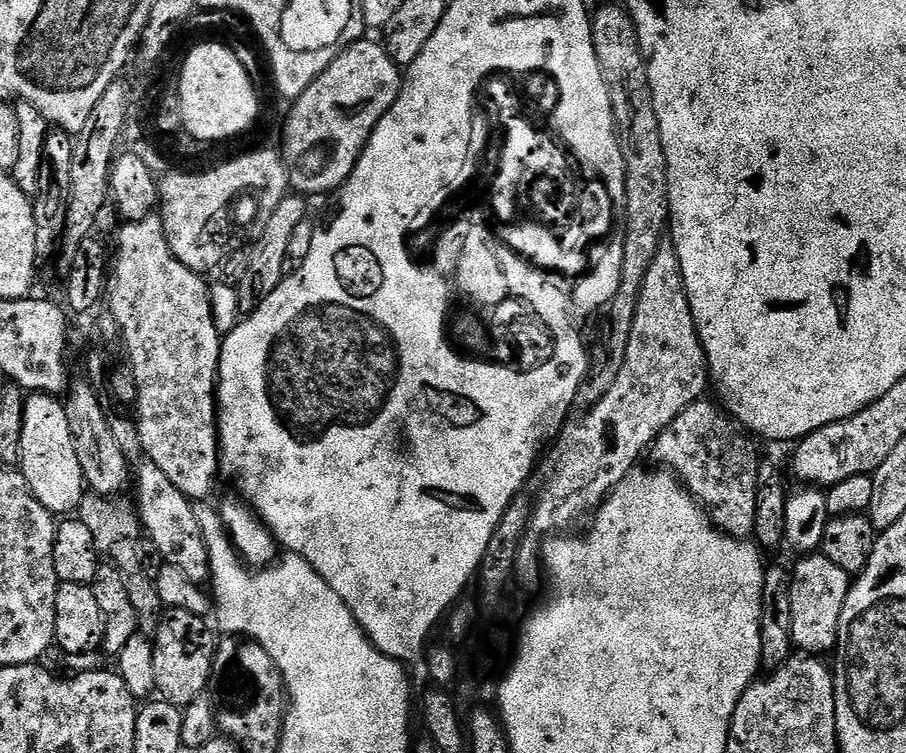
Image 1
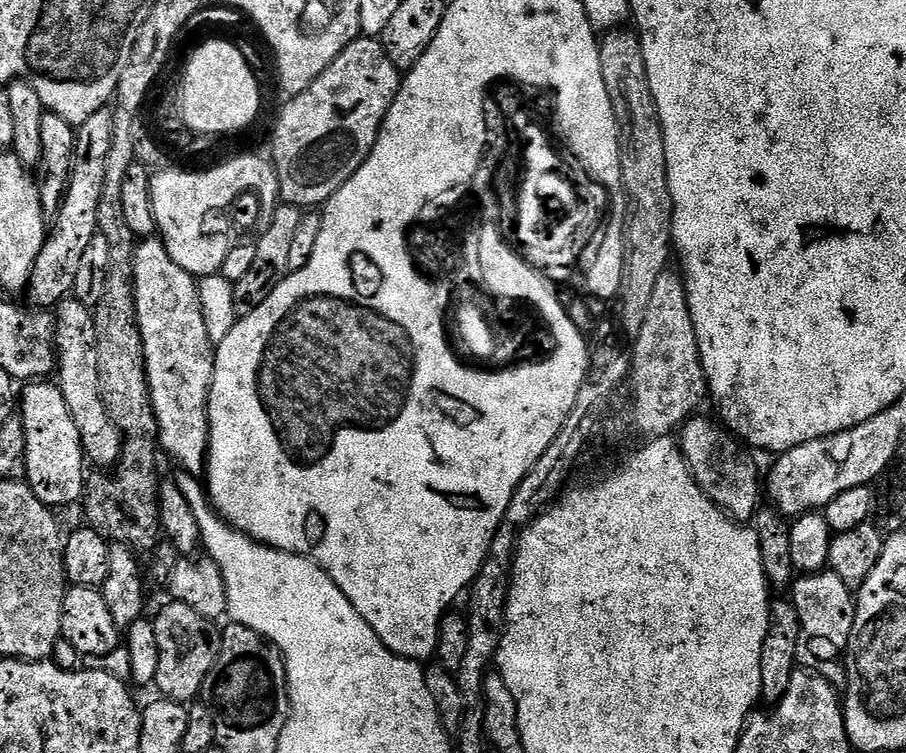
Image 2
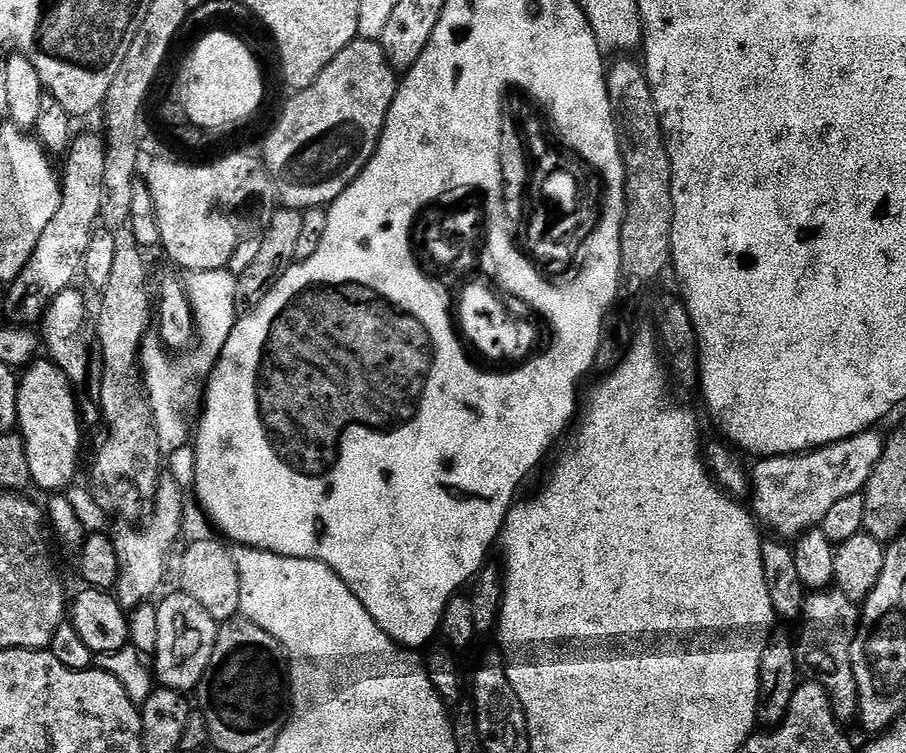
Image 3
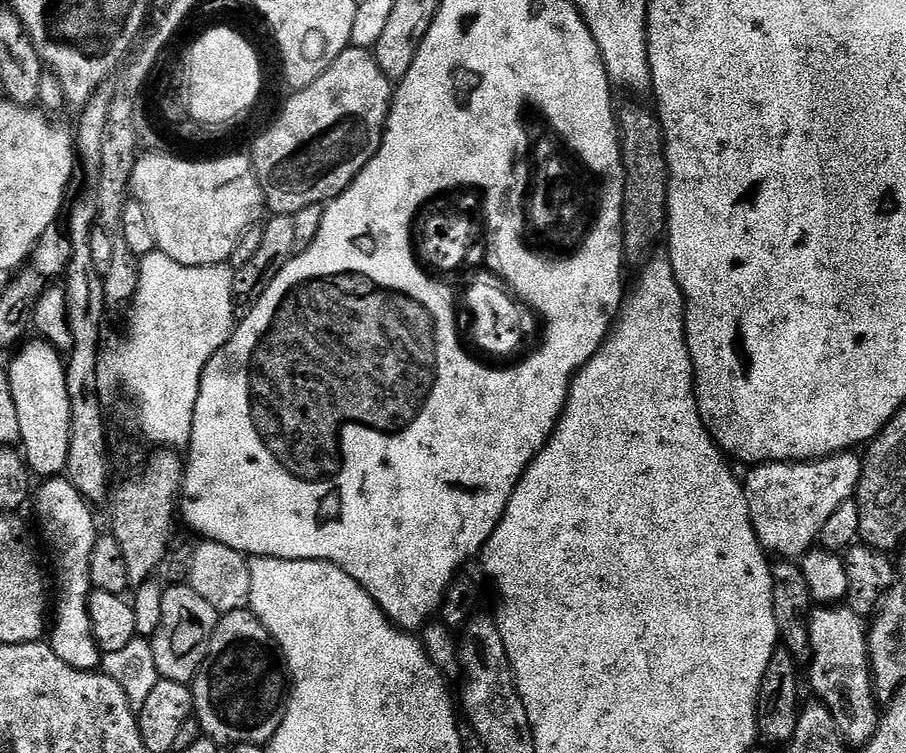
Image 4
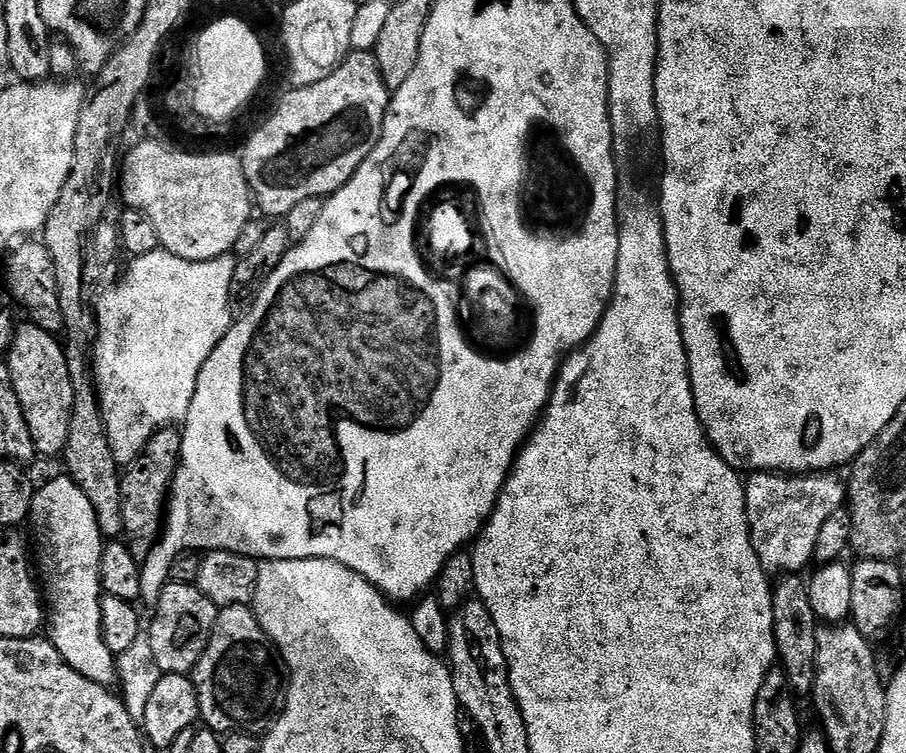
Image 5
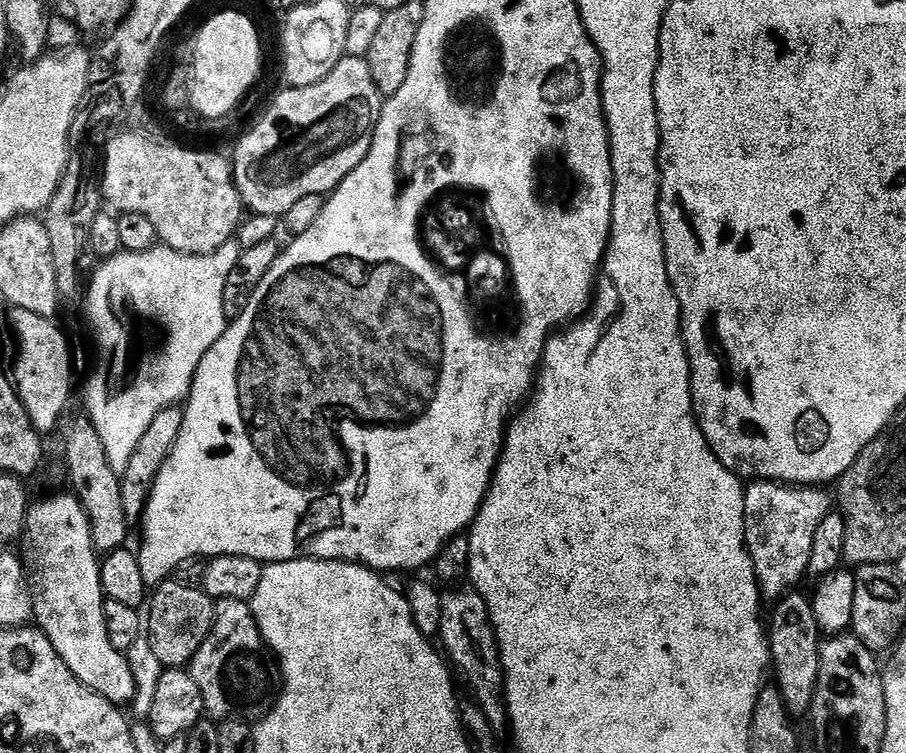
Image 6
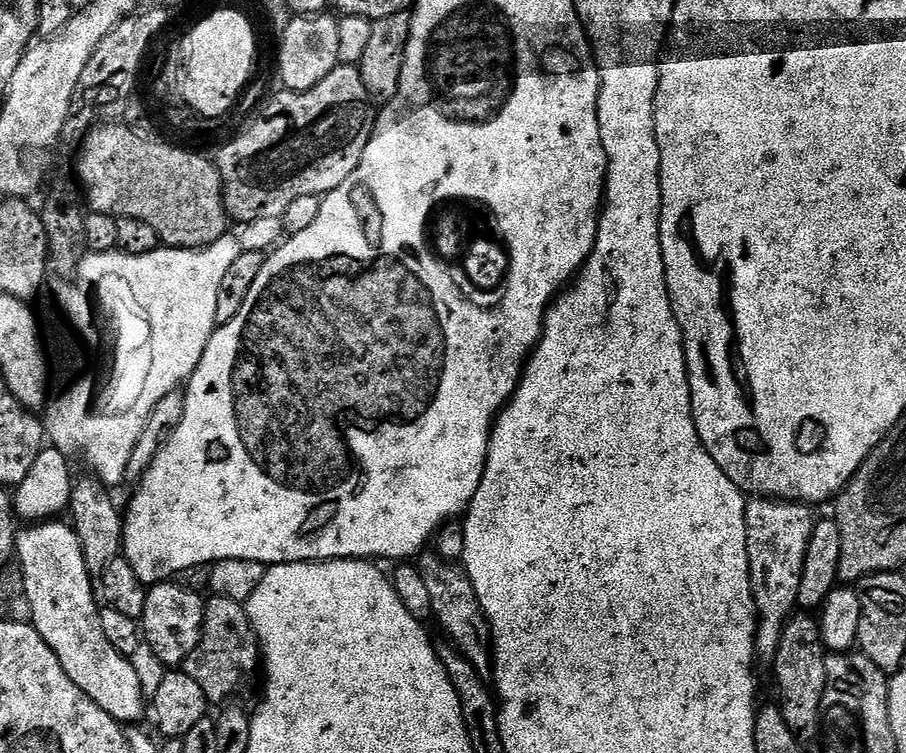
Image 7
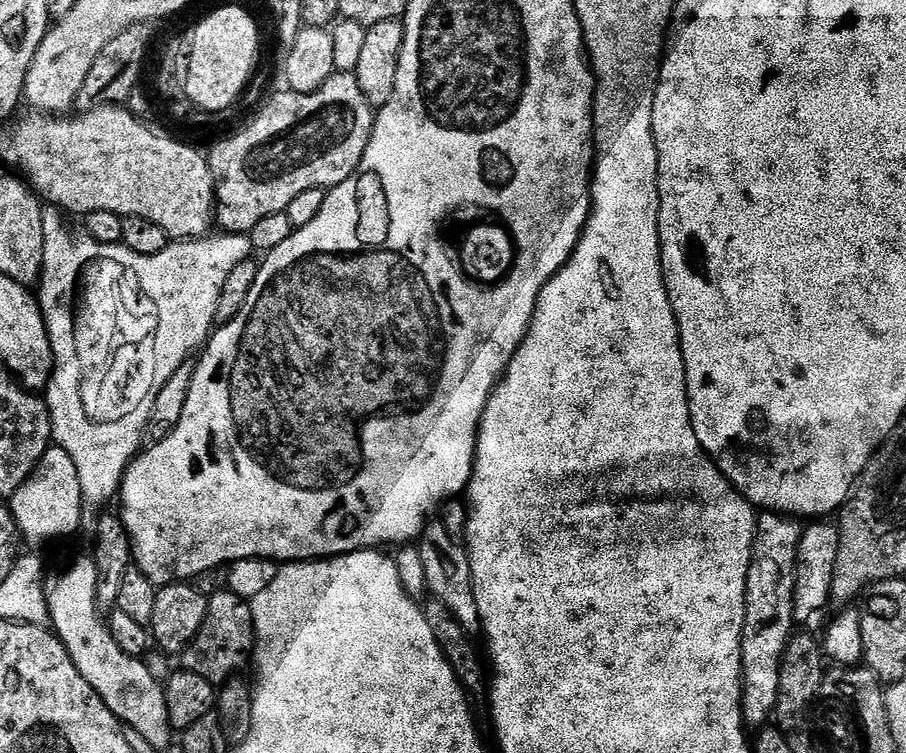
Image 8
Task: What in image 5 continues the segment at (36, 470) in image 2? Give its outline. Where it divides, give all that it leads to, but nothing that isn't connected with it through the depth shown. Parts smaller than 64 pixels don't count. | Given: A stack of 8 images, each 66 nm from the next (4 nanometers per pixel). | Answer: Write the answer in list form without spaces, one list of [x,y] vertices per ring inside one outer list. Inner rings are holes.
[[[27,323],[17,329],[12,340],[6,363],[22,406],[26,426],[30,426],[30,438],[34,438],[37,453],[59,457],[64,451],[70,431],[70,410],[73,408],[73,386],[70,382],[68,359],[63,343],[53,333]]]

